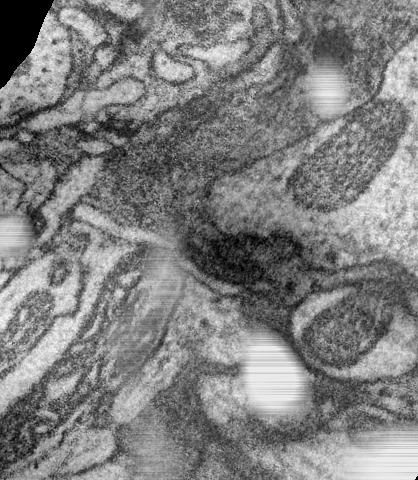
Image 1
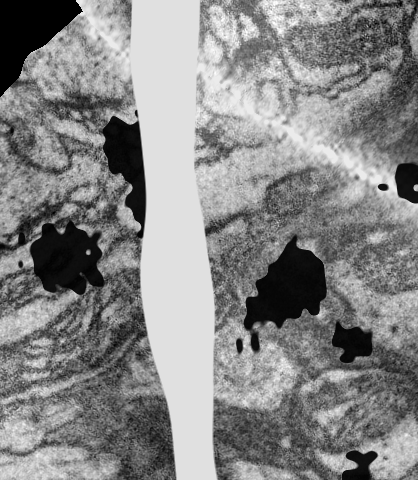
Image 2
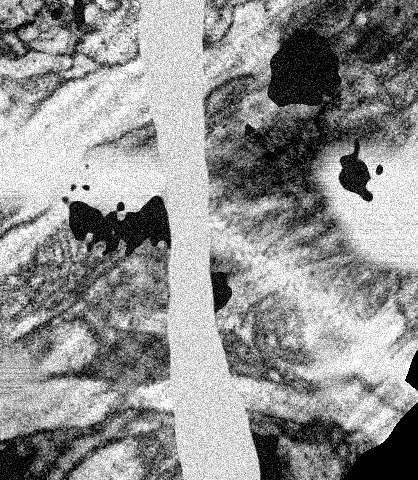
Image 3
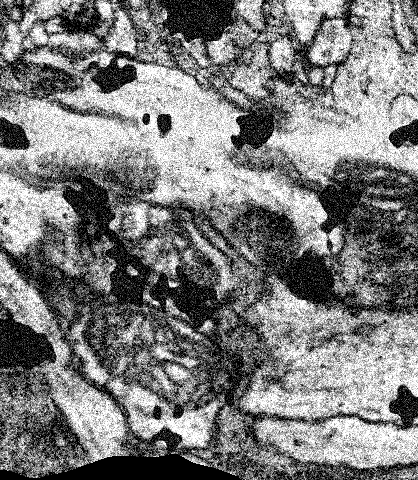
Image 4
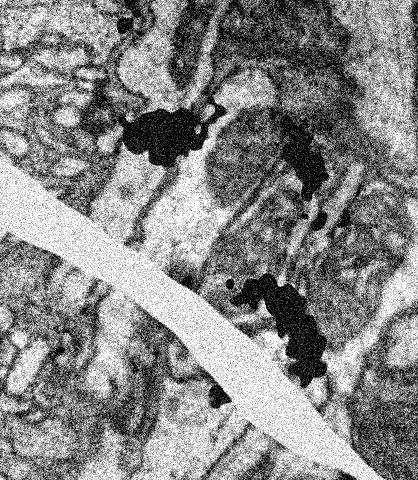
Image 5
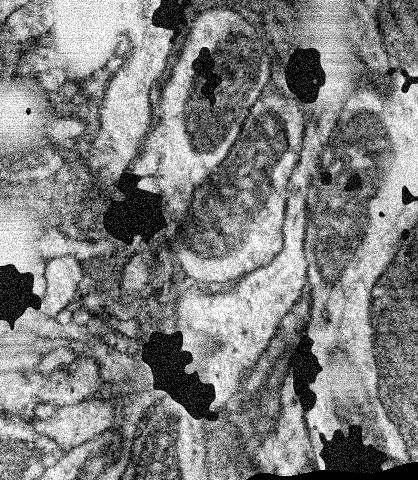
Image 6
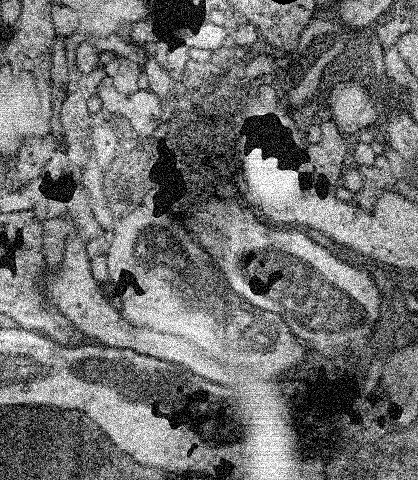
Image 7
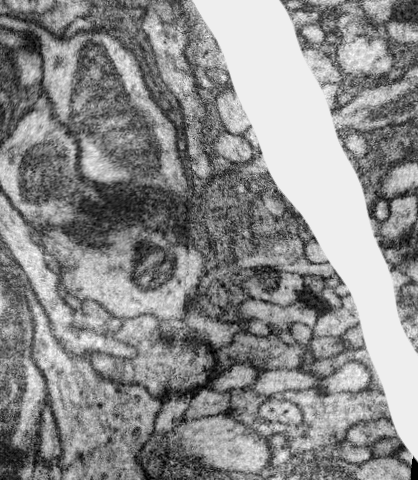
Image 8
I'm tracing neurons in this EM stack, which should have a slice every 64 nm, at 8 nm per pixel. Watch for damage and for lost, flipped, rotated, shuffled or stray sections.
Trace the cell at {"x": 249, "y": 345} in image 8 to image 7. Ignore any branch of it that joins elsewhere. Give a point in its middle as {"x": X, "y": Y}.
{"x": 75, "y": 118}

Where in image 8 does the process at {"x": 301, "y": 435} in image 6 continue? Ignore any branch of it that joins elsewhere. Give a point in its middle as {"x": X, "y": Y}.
{"x": 48, "y": 445}

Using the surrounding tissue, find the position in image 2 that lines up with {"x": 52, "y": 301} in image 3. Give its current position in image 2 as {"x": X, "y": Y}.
{"x": 81, "y": 364}

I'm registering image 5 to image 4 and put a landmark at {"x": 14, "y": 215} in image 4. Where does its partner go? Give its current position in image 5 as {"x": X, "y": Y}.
{"x": 187, "y": 444}

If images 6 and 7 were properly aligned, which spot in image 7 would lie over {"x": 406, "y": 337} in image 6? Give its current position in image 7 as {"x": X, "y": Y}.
{"x": 27, "y": 437}

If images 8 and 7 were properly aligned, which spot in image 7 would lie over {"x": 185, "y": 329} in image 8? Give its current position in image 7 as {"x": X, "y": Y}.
{"x": 101, "y": 198}

